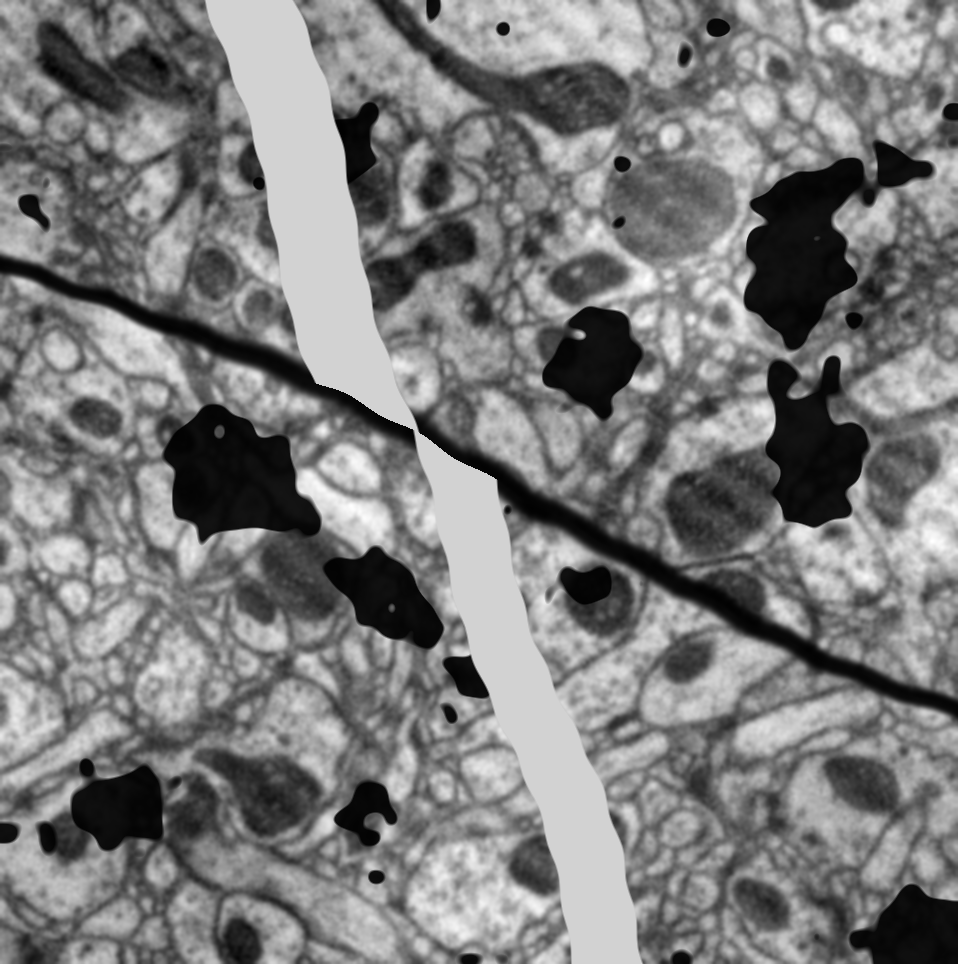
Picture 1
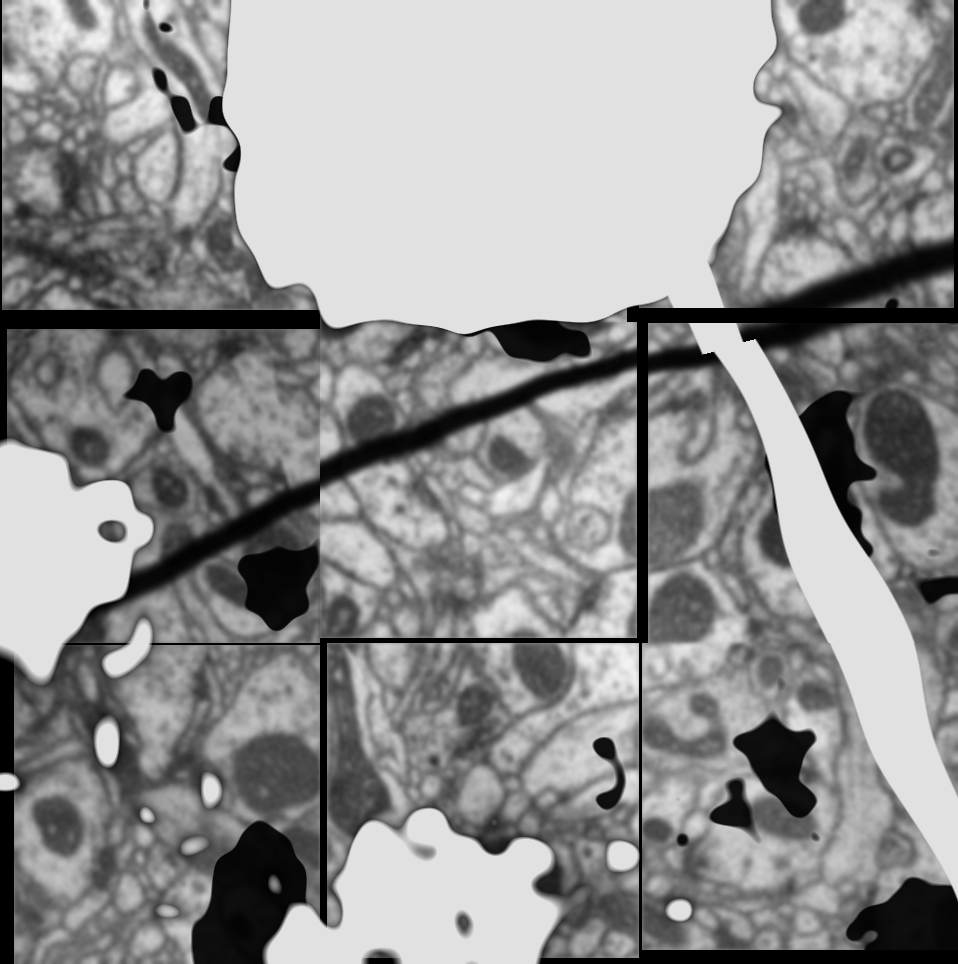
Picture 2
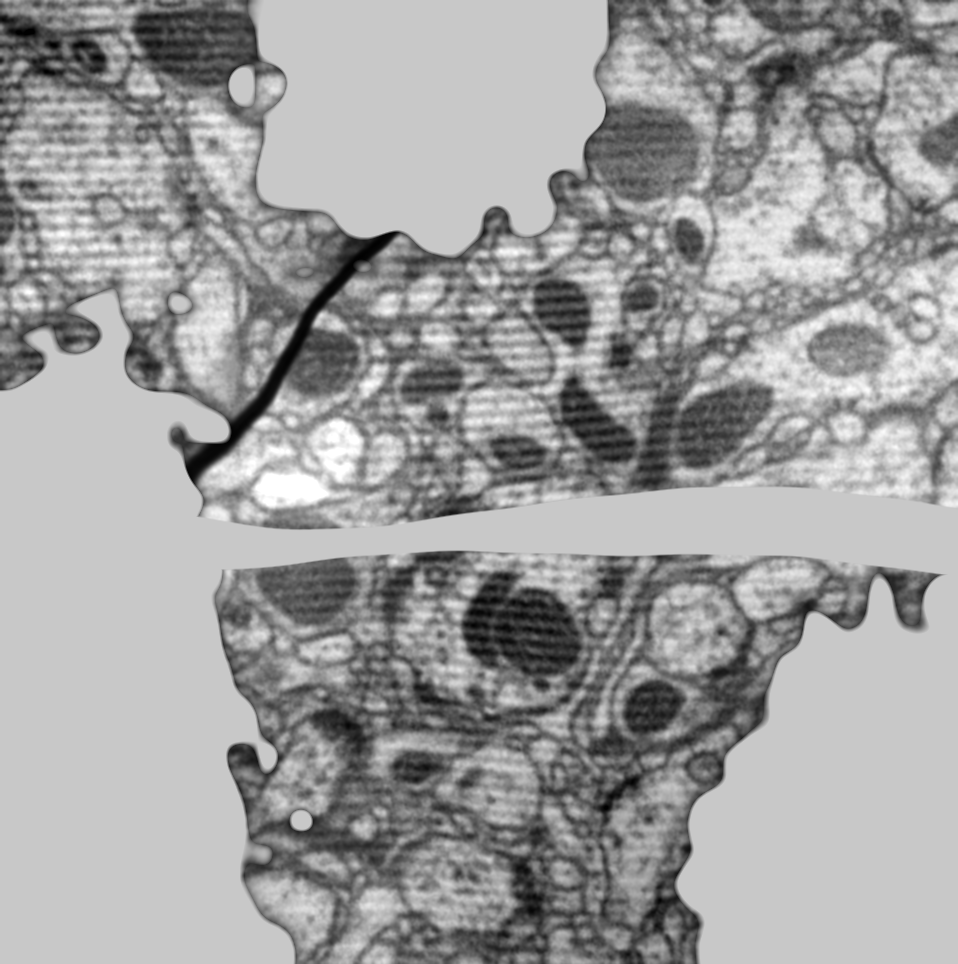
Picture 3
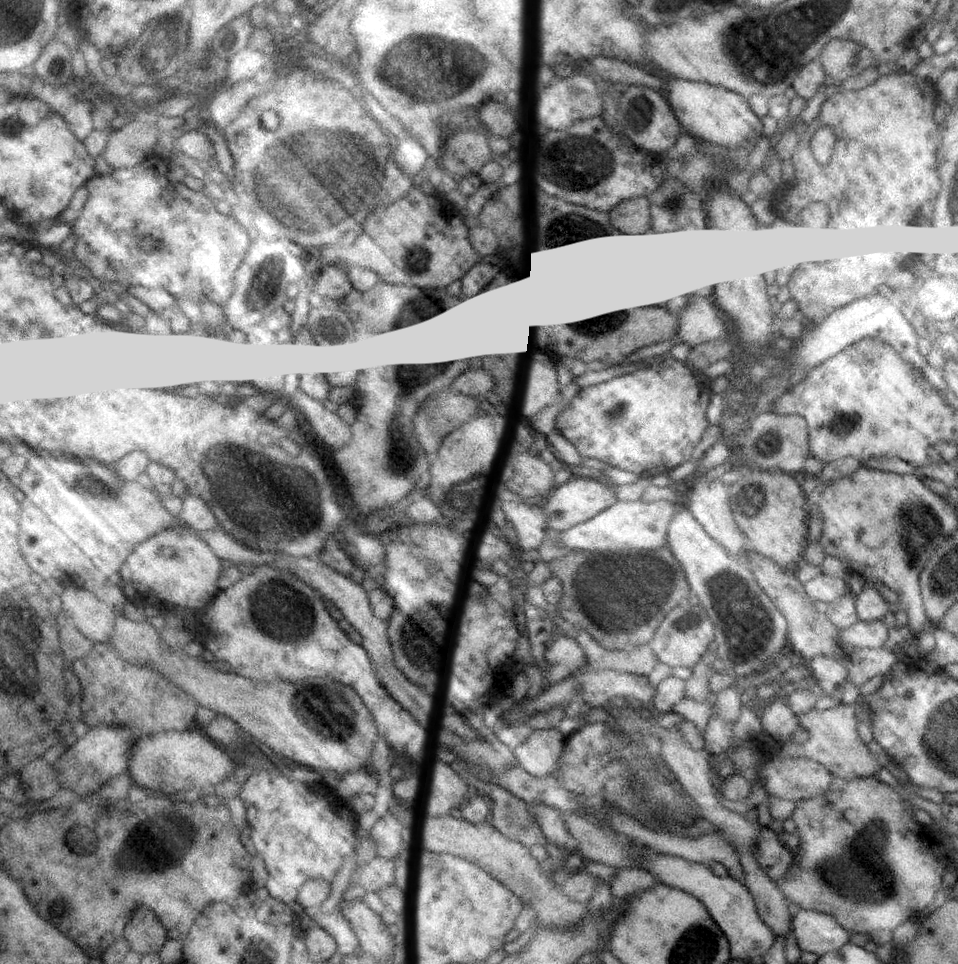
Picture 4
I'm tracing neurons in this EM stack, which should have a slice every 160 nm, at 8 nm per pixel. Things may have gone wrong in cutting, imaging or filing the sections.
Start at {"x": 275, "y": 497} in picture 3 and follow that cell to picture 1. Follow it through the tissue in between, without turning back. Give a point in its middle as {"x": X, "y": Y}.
{"x": 369, "y": 527}

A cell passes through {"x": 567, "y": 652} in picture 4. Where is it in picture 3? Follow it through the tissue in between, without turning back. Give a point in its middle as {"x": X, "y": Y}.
{"x": 333, "y": 648}

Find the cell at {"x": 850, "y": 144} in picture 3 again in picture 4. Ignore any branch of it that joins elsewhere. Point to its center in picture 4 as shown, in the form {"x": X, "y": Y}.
{"x": 132, "y": 145}

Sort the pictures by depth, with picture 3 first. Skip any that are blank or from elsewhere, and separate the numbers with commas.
3, 4, 1, 2

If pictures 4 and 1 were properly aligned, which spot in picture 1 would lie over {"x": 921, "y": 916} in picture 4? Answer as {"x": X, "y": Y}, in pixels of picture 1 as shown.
{"x": 15, "y": 898}

